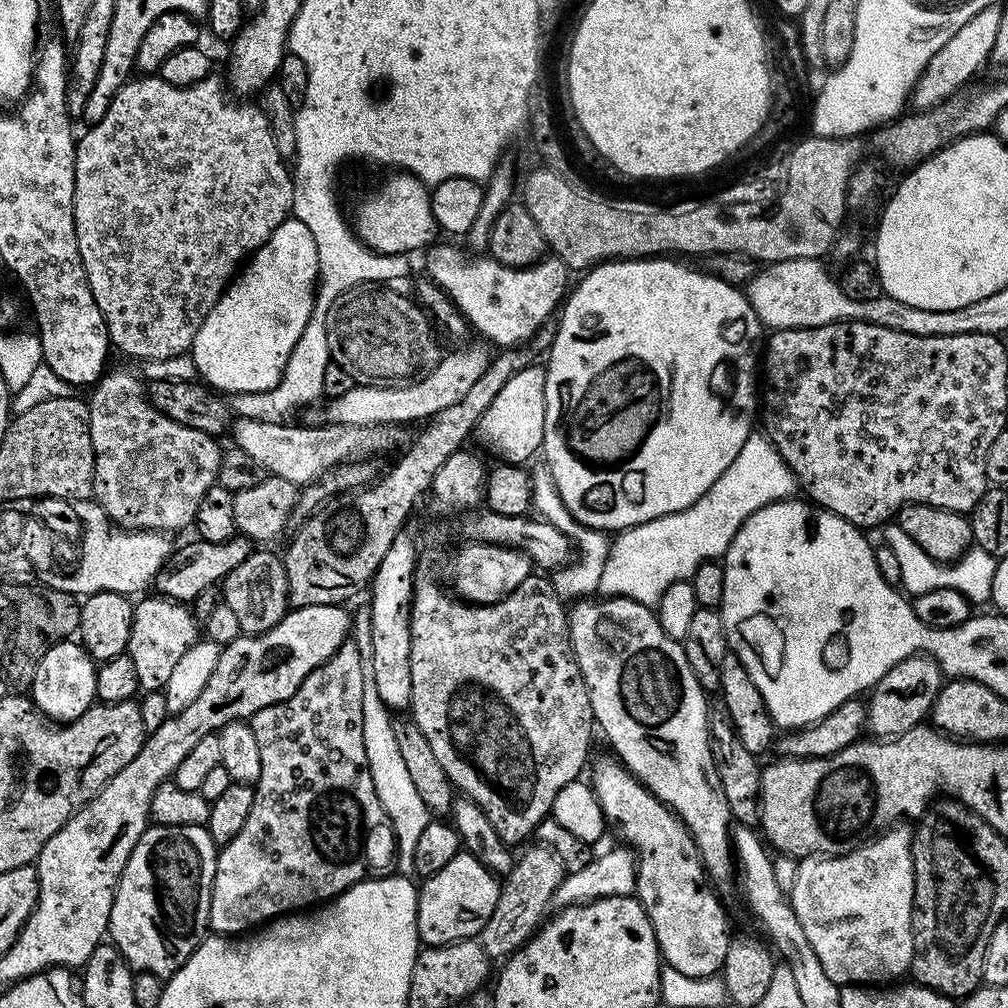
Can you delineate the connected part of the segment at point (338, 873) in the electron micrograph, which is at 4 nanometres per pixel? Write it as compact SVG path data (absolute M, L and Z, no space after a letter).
M349 638L344 641L336 653L322 666L318 666L298 686L298 690L290 698L278 702L274 706L266 706L250 717L254 730L254 738L258 741L258 754L262 758L262 774L254 785L254 806L250 806L250 815L242 830L229 844L219 849L216 857L216 873L212 883L210 898L210 918L208 927L213 933L239 937L251 933L261 926L285 915L296 914L301 910L311 909L329 900L341 896L347 888L353 888L361 880L369 879L370 874L384 874L393 867L396 858L396 835L392 829L386 810L382 810L382 802L378 802L378 790L374 790L374 778L370 778L370 766L366 762L366 746L362 742L362 702L364 701L364 682L366 679L366 656L360 653L360 648Z

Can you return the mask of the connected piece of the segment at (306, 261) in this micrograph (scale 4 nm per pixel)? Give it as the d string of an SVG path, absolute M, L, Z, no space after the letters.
M294 218L284 220L282 226L278 226L278 230L274 230L274 234L270 234L268 241L258 251L252 253L247 263L239 269L238 275L229 283L223 294L218 298L214 310L210 310L210 314L206 314L206 322L202 322L202 326L198 330L198 334L194 338L190 349L190 357L196 366L199 379L210 389L220 394L270 391L271 388L274 388L282 378L284 368L288 364L288 359L298 342L298 338L302 338L302 330L306 330L306 322L312 313L312 303L316 301L317 283L318 249L314 246L314 237L310 235L310 230L306 230L306 226L302 226L302 222L298 222Z

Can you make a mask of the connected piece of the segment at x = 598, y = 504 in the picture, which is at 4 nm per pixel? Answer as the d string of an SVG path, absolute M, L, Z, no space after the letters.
M633 258L630 260L610 260L603 264L597 264L596 267L588 269L579 277L580 280L575 281L574 287L567 293L566 299L563 301L562 307L558 312L558 325L556 337L553 339L551 348L546 353L546 410L544 411L544 442L542 445L542 457L546 463L546 470L554 478L554 486L558 490L558 494L562 498L562 502L566 506L566 510L570 510L572 517L582 526L587 528L596 528L600 532L609 534L619 534L625 528L633 528L639 524L645 524L651 520L664 520L665 518L675 517L677 512L686 510L694 502L698 502L698 498L702 498L702 494L706 494L706 490L710 490L710 486L714 486L714 482L718 482L718 478L722 478L722 470L726 470L726 466L730 466L730 462L734 462L734 458L738 458L738 450L742 450L742 442L746 442L746 438L752 435L754 425L752 419L758 416L758 345L761 343L760 332L762 325L755 314L755 310L751 308L745 293L739 287L728 285L724 281L720 281L716 277L712 277L710 273L702 273L696 266L687 268L684 264L679 264L676 258Z

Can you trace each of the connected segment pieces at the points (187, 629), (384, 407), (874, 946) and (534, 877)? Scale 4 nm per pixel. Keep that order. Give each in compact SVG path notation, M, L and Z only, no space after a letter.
M159 594L151 595L145 595L135 601L132 610L134 622L126 653L130 658L134 658L138 682L145 693L161 691L173 673L174 666L181 660L186 650L198 641L198 621L187 603L170 600Z
M482 340L462 348L450 355L448 353L441 359L429 373L423 378L409 384L388 385L386 387L370 387L368 385L353 385L344 394L338 395L326 408L323 419L327 423L352 425L359 428L383 427L388 424L400 424L402 422L427 421L429 418L442 411L444 408L459 403L466 393L474 385L474 382L484 374L492 359L491 347Z
M900 822L889 827L845 856L813 854L803 857L798 863L790 903L798 922L802 922L802 930L806 930L806 942L810 942L814 954L818 954L822 970L826 970L826 978L838 985L880 986L885 982L899 981L899 976L903 972L905 975L912 967L912 903L916 897L916 875L912 857L914 828L908 824L911 823Z
M525 847L525 852L521 856L519 853L518 859L513 863L510 874L503 877L498 906L494 906L494 914L490 914L486 926L480 931L480 945L490 958L507 958L536 935L545 919L544 911L550 908L553 894L564 881L566 871L559 854L553 848L535 847Z

